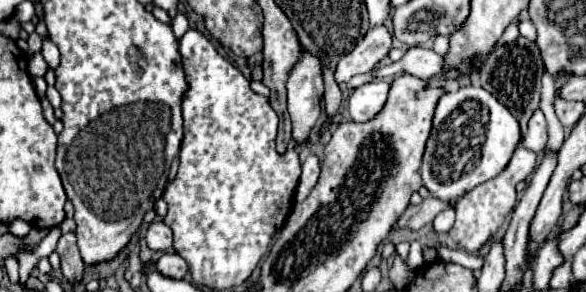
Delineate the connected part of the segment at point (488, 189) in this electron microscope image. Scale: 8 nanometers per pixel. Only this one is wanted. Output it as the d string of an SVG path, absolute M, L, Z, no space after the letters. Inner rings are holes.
M519 146L513 156L511 156L511 162L509 166L505 168L505 172L501 172L497 178L493 180L487 180L485 184L479 184L477 188L461 194L457 200L455 200L455 212L457 212L457 220L453 224L453 228L449 230L449 236L465 250L469 252L477 252L485 242L489 242L497 232L499 228L507 222L507 218L511 216L513 208L515 208L515 202L517 202L517 192L515 192L515 186L525 180L535 168L535 154L529 152L527 148Z

